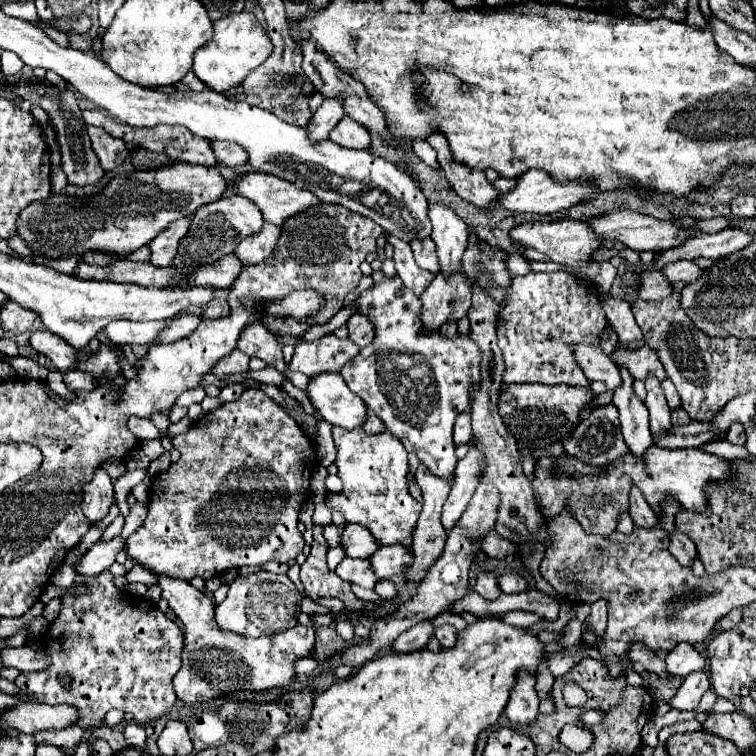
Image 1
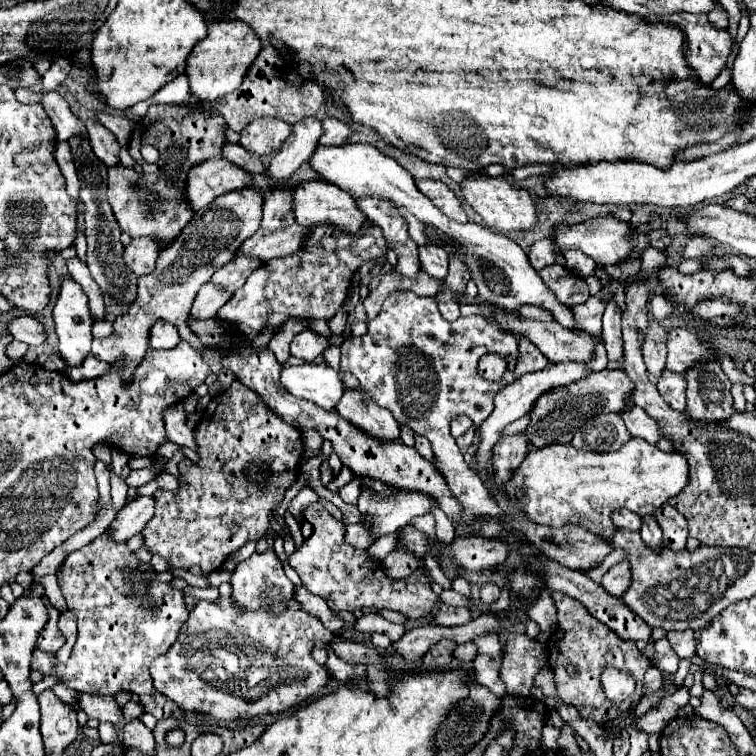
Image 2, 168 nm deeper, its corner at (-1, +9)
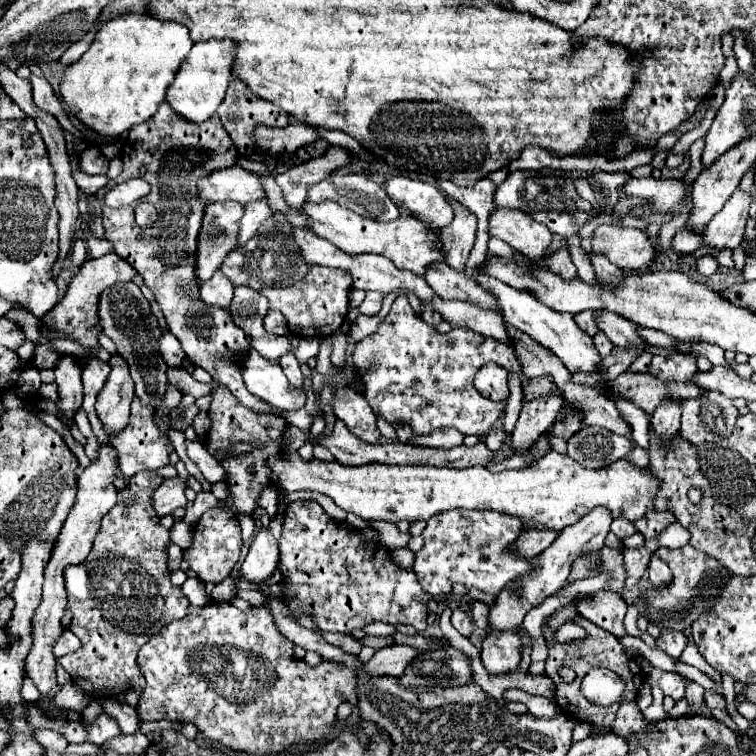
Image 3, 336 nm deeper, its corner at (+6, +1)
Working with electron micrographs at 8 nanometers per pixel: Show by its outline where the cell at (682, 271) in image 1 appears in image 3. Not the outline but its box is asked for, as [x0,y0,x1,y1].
[702,190,752,248]

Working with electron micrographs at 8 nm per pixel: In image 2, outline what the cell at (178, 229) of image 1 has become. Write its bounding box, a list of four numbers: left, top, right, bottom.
[125,238,161,276]

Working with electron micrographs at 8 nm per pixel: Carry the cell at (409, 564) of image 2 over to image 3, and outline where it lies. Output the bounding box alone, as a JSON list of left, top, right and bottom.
[392,548,414,568]

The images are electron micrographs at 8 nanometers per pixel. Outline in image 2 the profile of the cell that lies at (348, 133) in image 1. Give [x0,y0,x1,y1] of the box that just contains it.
[319,116,351,146]

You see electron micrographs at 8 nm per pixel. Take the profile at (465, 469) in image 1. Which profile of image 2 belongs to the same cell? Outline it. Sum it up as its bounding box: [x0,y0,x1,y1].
[473,362,587,470]

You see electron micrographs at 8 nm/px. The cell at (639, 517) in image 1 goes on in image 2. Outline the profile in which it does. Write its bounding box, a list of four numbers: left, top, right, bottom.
[641,516,663,550]

